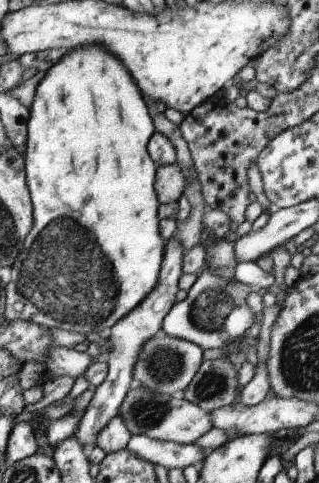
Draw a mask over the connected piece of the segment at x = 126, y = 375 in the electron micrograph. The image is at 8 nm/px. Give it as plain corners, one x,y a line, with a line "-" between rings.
171,238
166,243
164,259
155,287
130,313
127,313
120,321
111,328
110,352
107,353
108,375
105,382
94,389
93,399
89,401
79,426
75,431
75,439
82,445
83,450
90,451
96,446
97,435
103,427
119,414
119,409
129,393
131,385
134,384
133,371
142,346
154,336
161,333
162,322
167,313
176,303
178,293
178,282
184,275
182,271
182,260
184,254
180,242

